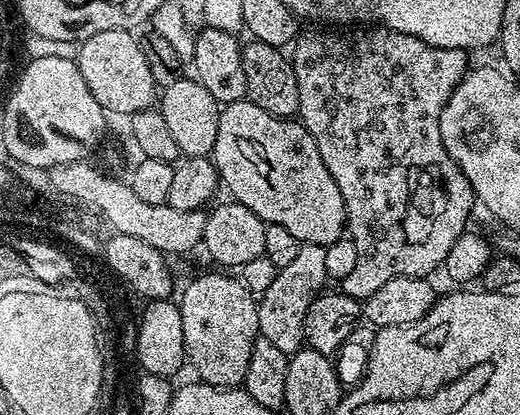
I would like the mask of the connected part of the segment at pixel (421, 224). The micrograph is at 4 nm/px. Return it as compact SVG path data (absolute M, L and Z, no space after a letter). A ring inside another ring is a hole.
M365 28L362 34L305 34L302 33L300 37L292 43L291 61L295 68L295 84L299 84L299 108L297 114L299 115L299 121L301 125L307 128L307 132L311 136L311 140L315 140L315 148L319 148L319 156L323 156L323 164L327 164L327 172L331 172L331 180L335 180L335 184L339 184L339 192L343 196L343 204L345 205L345 216L347 219L347 234L352 238L355 244L355 252L359 252L359 260L355 264L353 271L348 275L340 279L339 290L340 293L351 296L358 300L364 300L371 296L371 292L376 292L378 288L383 288L383 284L387 284L387 280L395 280L395 276L415 276L416 278L423 278L432 275L432 270L440 271L444 267L447 260L447 252L451 252L451 247L455 245L455 240L459 240L461 234L466 233L467 227L465 226L469 222L469 213L472 212L473 206L475 207L475 199L473 196L473 189L471 184L467 180L467 176L463 176L463 172L459 168L459 164L455 164L455 160L451 160L451 156L447 152L447 148L443 144L441 139L441 133L439 132L439 120L441 119L441 113L443 108L447 104L447 100L451 96L451 92L455 92L455 88L461 83L461 77L467 73L470 69L471 61L469 62L470 55L464 50L456 50L455 48L439 48L438 46L432 46L427 44L423 40L419 40L415 36L410 34L404 34L403 32L395 32L394 30L386 30L384 28Z

